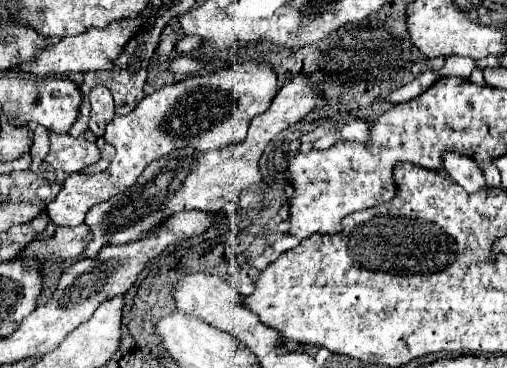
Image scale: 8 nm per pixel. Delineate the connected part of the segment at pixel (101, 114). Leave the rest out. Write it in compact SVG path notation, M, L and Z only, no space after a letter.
M95 86L89 92L89 102L91 102L91 116L89 116L89 130L95 136L103 136L105 126L115 118L115 104L113 96L107 88Z

